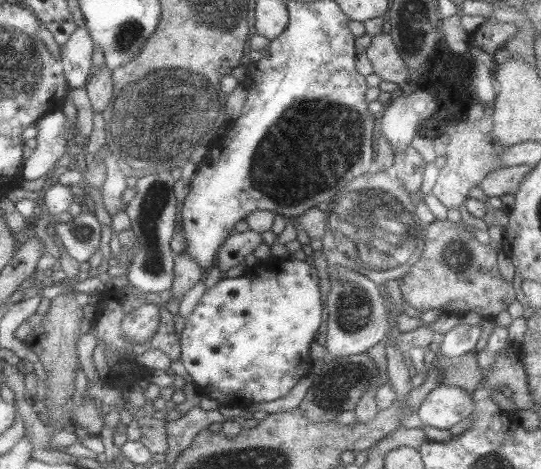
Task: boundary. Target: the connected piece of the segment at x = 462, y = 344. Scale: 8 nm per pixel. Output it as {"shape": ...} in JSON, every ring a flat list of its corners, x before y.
{"shape":[[456,325,438,338,438,355,460,357,476,349,480,330,474,325]]}

